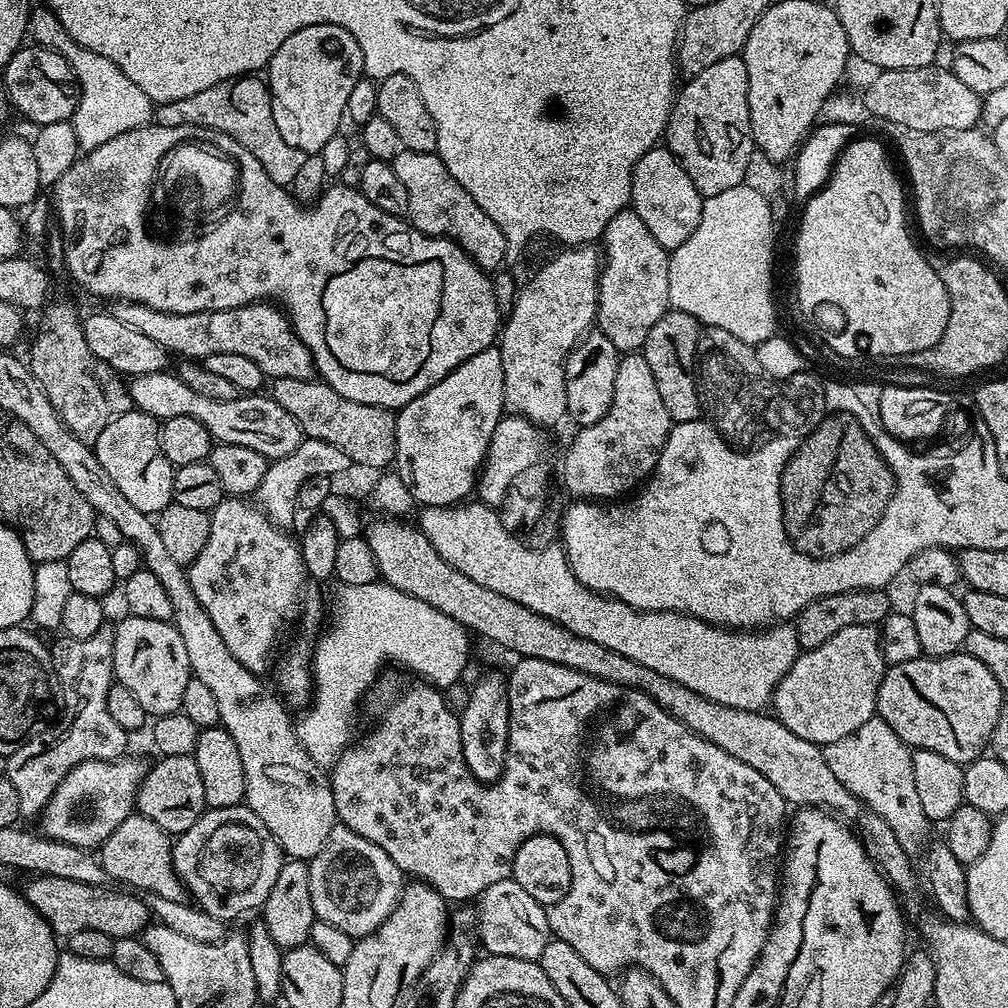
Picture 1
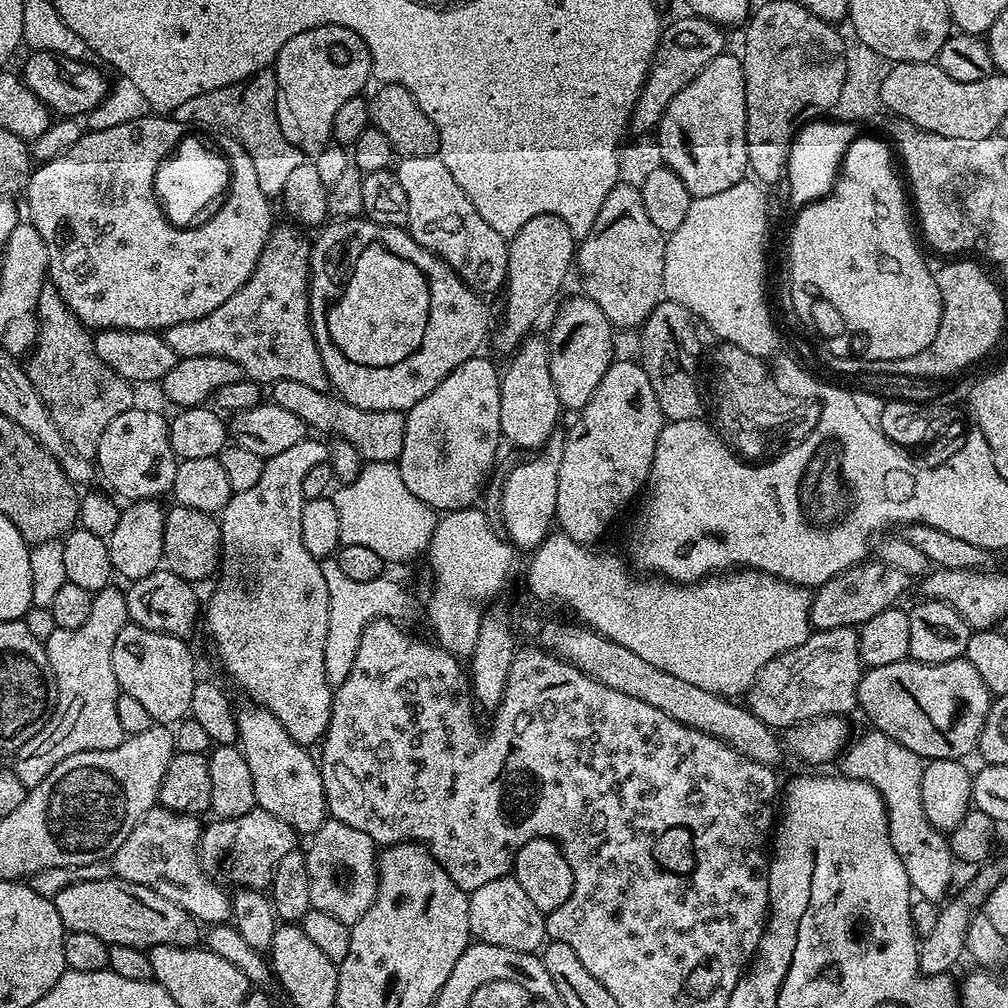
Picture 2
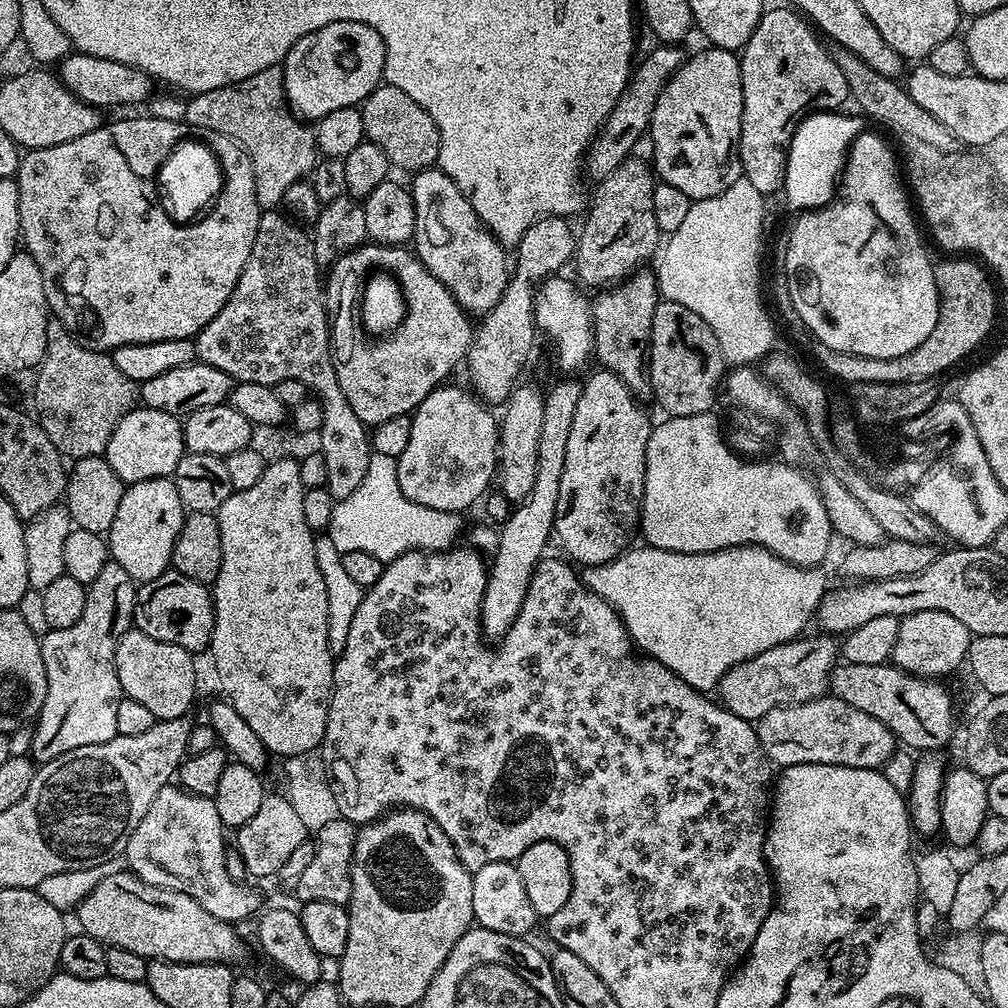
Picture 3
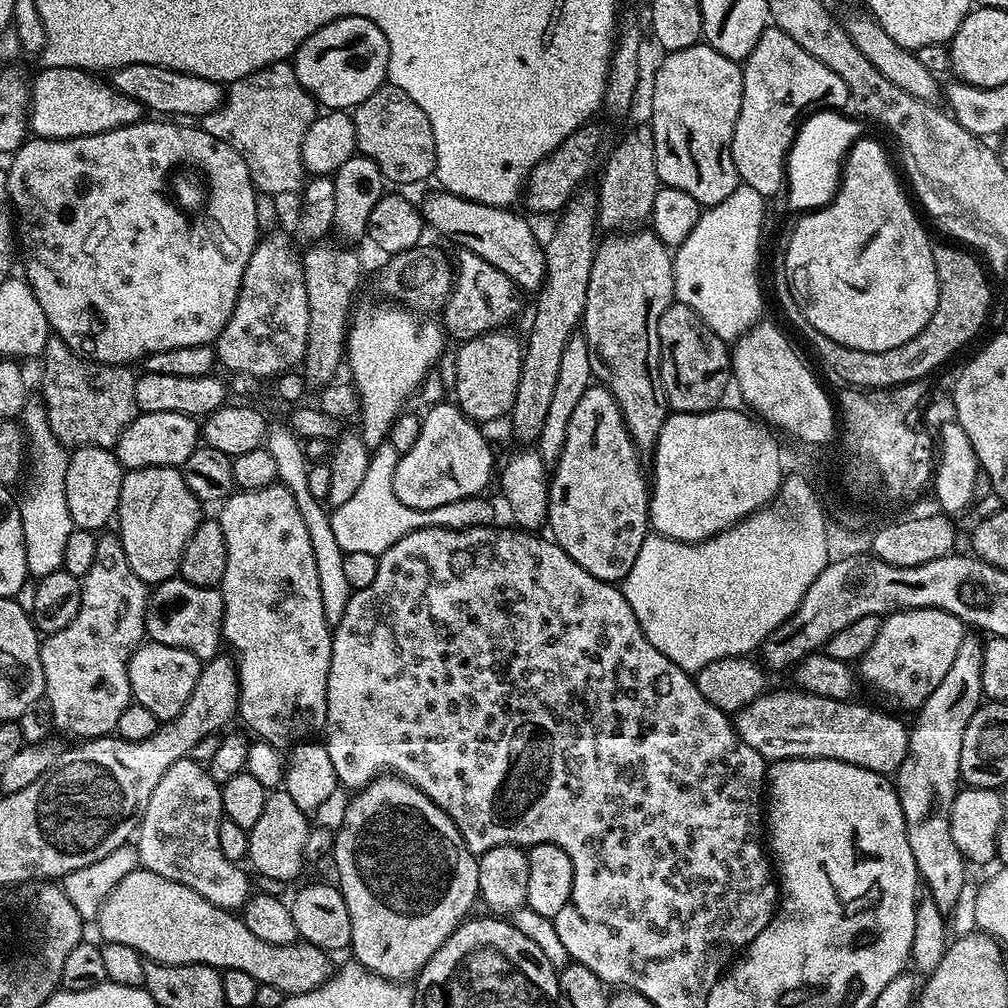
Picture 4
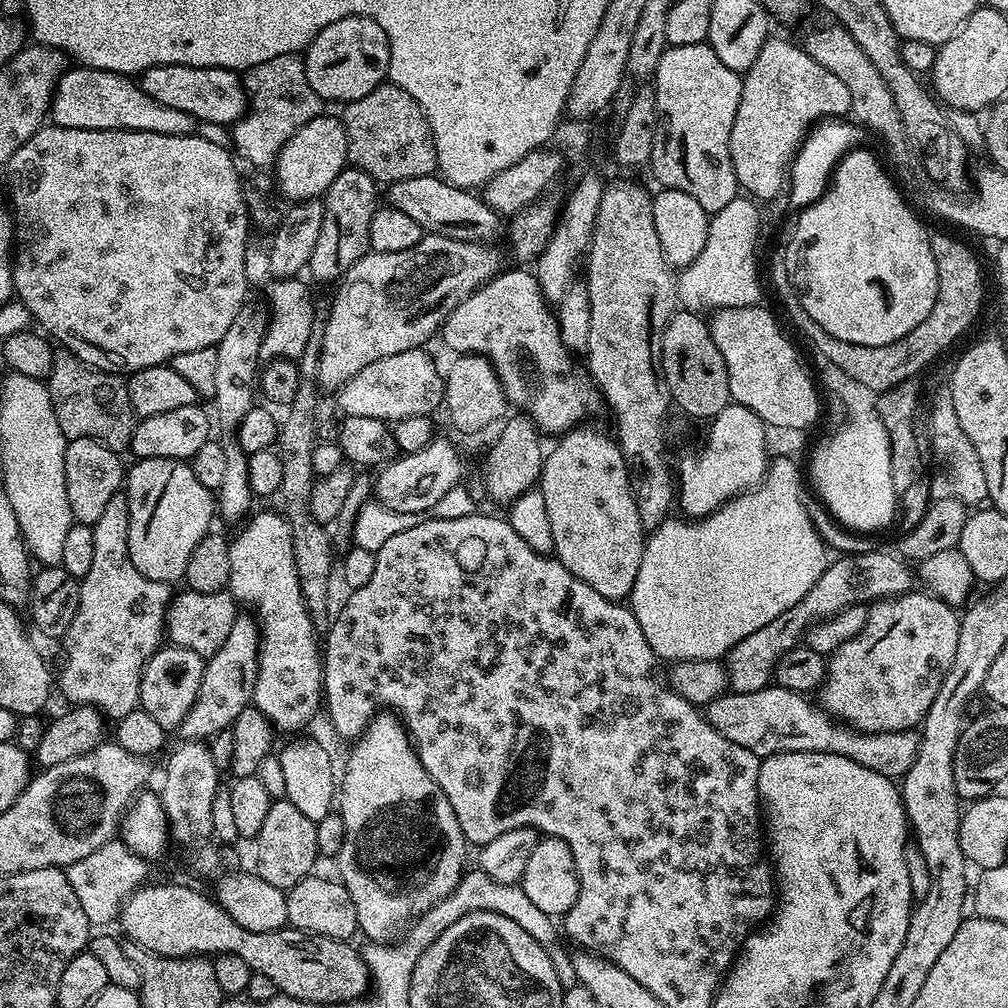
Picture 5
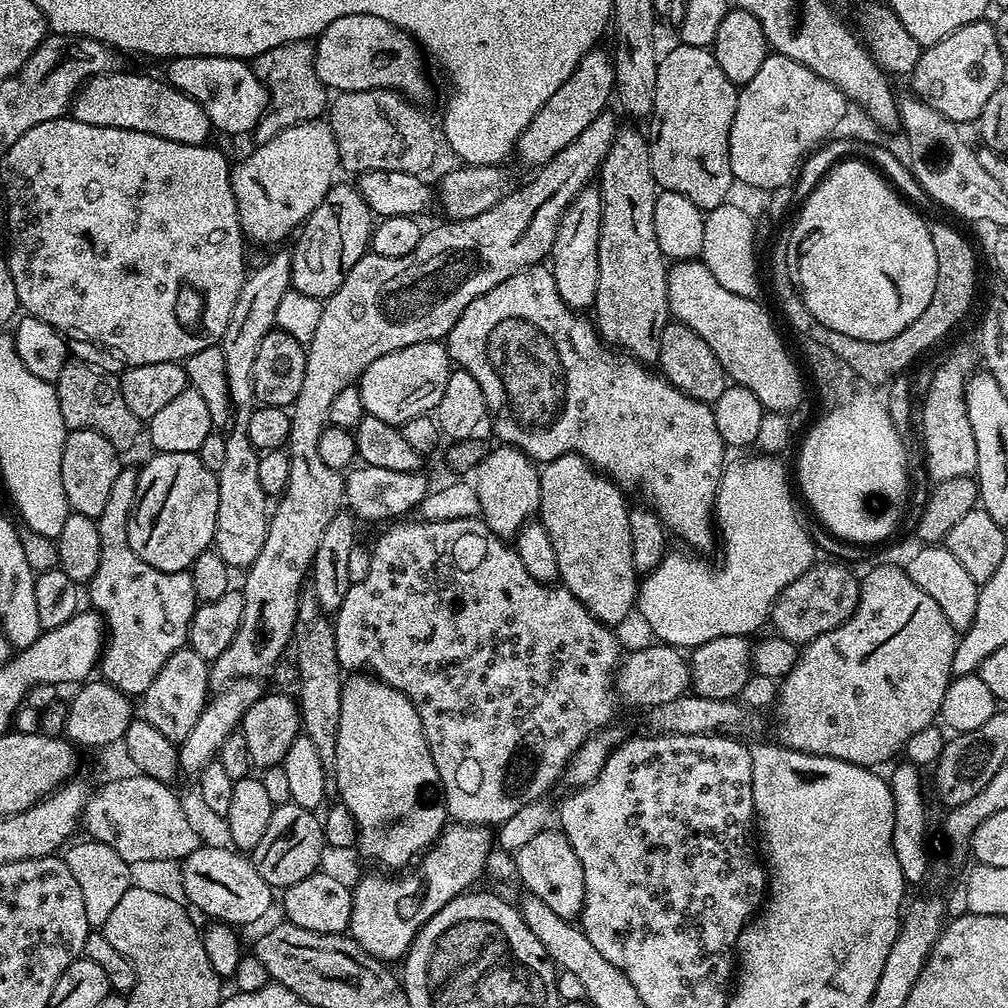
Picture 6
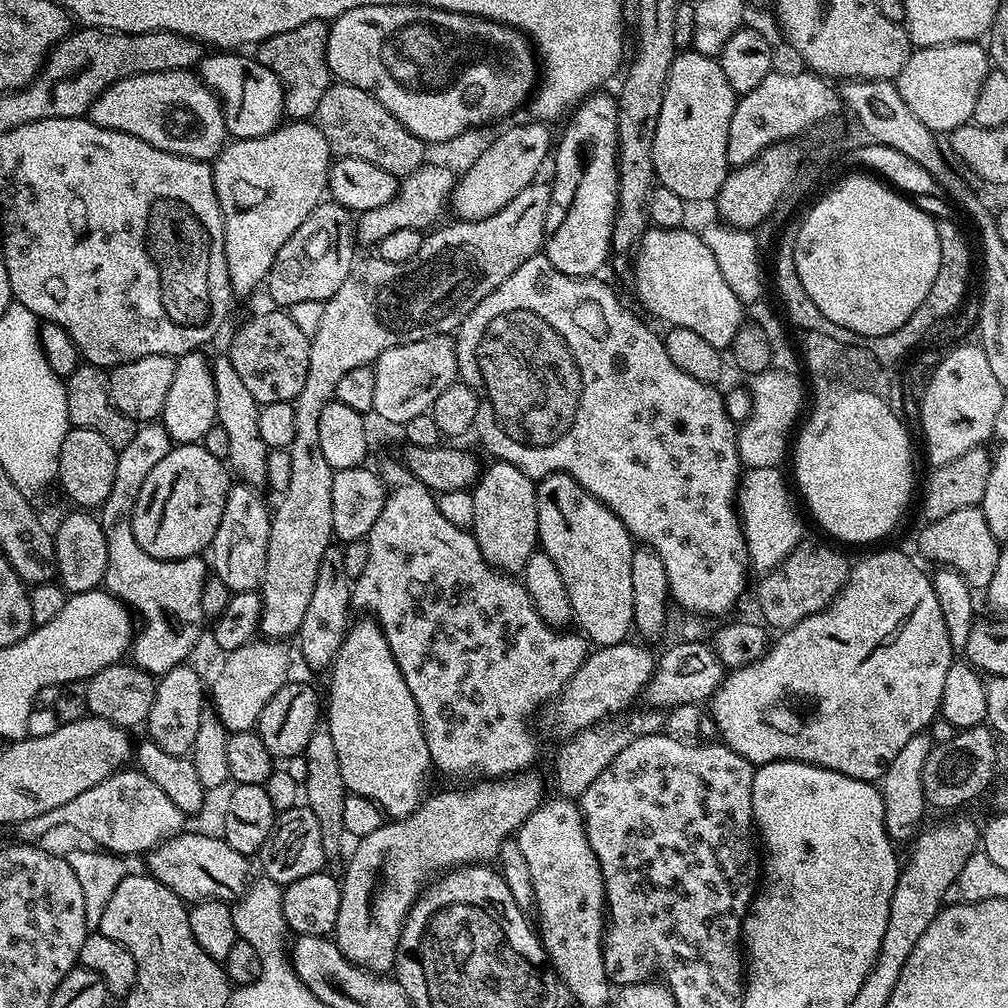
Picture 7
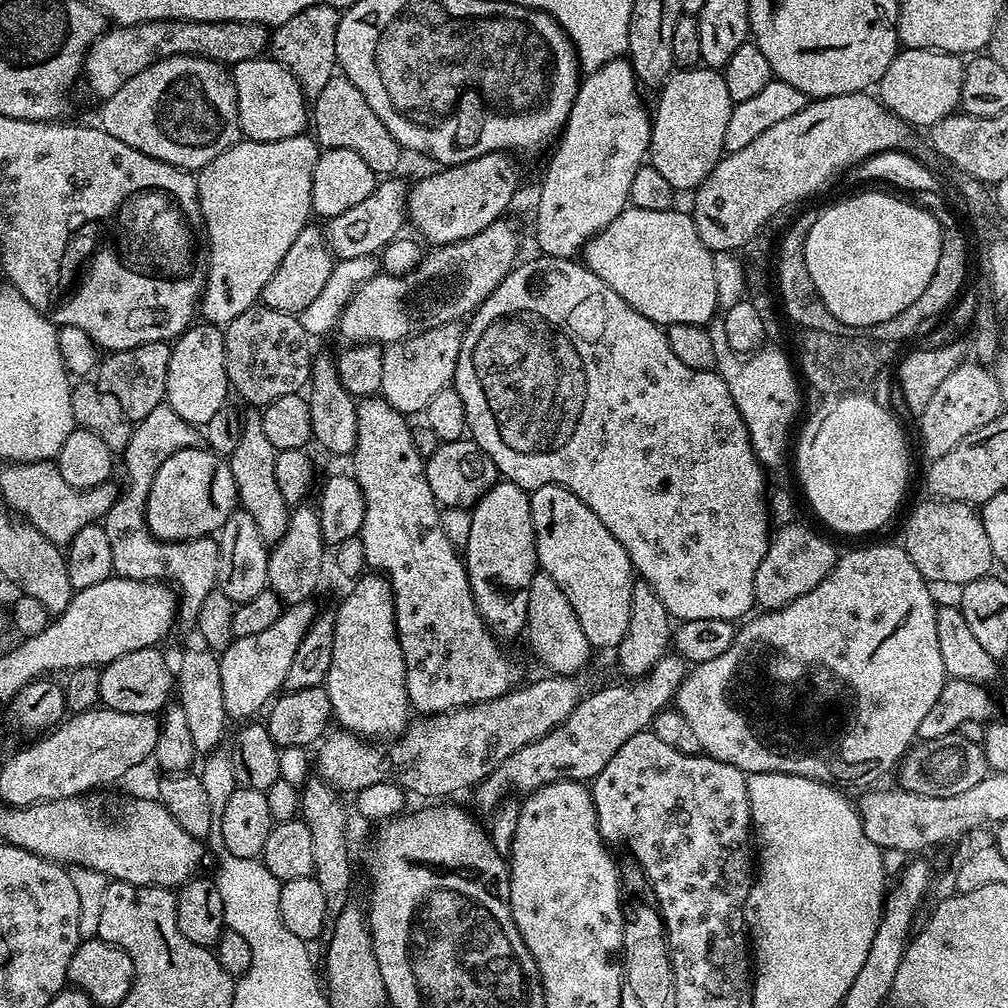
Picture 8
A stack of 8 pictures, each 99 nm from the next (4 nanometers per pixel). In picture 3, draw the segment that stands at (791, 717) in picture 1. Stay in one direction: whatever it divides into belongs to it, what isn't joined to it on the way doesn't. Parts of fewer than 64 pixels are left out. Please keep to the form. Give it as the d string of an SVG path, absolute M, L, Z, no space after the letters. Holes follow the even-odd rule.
M815 635L762 650L762 654L726 670L718 685L719 703L738 714L738 718L757 722L776 707L790 707L825 695L830 688L832 670L838 663L838 644L831 635Z

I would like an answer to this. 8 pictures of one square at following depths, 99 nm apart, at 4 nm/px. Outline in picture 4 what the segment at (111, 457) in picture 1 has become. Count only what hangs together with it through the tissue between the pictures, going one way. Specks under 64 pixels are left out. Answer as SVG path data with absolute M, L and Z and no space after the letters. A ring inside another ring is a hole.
M140 412L122 430L115 446L118 462L125 470L134 468L180 468L201 443L197 417L169 412Z

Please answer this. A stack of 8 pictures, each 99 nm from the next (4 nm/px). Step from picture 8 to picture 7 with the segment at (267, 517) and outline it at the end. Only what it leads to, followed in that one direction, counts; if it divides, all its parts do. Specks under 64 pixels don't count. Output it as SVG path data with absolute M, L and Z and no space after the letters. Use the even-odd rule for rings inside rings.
M220 354L217 360L211 361L210 367L216 395L216 422L218 427L226 430L226 439L230 442L227 467L235 475L237 472L240 475L237 477L245 484L267 485L266 458L270 449L266 446L266 442L262 442L262 434L258 431L258 414L262 406L254 398L254 394L246 390L238 370L234 370L234 364L228 360L227 355Z

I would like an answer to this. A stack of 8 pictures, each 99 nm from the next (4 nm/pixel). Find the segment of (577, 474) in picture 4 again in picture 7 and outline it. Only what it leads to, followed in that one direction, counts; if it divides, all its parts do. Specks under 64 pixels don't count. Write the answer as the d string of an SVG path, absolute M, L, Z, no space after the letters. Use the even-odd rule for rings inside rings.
M564 472L545 476L536 484L538 544L558 566L579 631L593 645L623 644L633 631L630 558L634 541L615 514Z

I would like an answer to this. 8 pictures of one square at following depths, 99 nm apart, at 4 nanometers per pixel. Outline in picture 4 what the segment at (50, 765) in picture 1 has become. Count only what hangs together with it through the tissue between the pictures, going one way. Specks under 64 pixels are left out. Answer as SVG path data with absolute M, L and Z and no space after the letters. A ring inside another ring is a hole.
M96 584L100 588L100 600L92 596L88 588L88 604L82 604L74 622L66 630L44 636L40 641L42 674L46 705L52 711L52 724L60 732L76 738L95 738L115 733L122 710L133 703L130 690L128 659L145 639L144 611L148 605L149 585L138 584Z

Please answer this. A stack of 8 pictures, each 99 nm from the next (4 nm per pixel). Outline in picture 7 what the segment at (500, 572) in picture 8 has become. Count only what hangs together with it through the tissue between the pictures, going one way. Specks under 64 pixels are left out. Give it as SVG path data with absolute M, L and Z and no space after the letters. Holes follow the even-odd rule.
M496 460L481 471L474 487L474 522L470 529L482 550L482 558L493 568L509 574L523 573L532 552L538 548L536 484L518 466Z

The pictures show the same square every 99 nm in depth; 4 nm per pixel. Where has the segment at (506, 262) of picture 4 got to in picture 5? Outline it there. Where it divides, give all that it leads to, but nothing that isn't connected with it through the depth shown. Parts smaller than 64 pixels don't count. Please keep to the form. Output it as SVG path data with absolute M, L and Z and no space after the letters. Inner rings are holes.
M439 175L406 178L387 189L387 203L393 208L402 210L409 218L414 218L418 226L428 234L443 234L466 242L492 242L500 232L502 217L475 191L459 188L448 183Z

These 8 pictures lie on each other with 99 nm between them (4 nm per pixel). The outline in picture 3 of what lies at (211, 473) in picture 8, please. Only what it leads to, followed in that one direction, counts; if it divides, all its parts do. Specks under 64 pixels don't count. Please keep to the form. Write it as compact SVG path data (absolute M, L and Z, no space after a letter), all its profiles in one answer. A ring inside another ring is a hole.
M169 477L127 485L122 502L118 502L118 514L114 514L114 522L106 534L109 557L122 566L124 575L134 582L145 584L158 578L158 574L169 571L174 542L178 542L185 515L186 509L182 498L178 498L176 483Z

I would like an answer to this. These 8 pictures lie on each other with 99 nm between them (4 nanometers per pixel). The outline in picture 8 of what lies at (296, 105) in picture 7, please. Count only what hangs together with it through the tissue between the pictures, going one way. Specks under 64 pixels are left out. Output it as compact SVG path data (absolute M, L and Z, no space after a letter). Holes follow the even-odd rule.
M310 6L302 10L302 14L294 14L294 18L286 18L286 22L271 29L267 55L294 74L305 97L314 98L322 94L326 82L337 75L336 39L341 15L341 9L334 6Z

